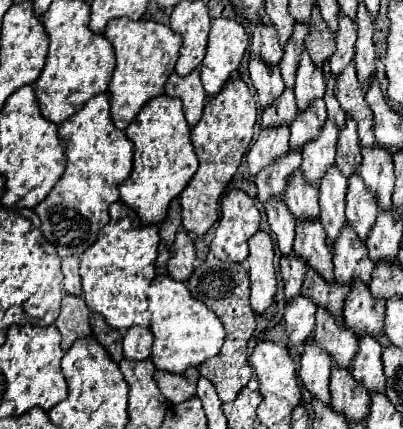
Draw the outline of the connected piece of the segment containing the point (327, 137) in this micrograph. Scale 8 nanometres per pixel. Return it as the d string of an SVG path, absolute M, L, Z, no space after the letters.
M326 121L322 133L304 145L302 149L302 175L304 179L318 187L318 181L324 177L324 173L334 165L336 157L336 141L338 141L338 129L332 121Z

